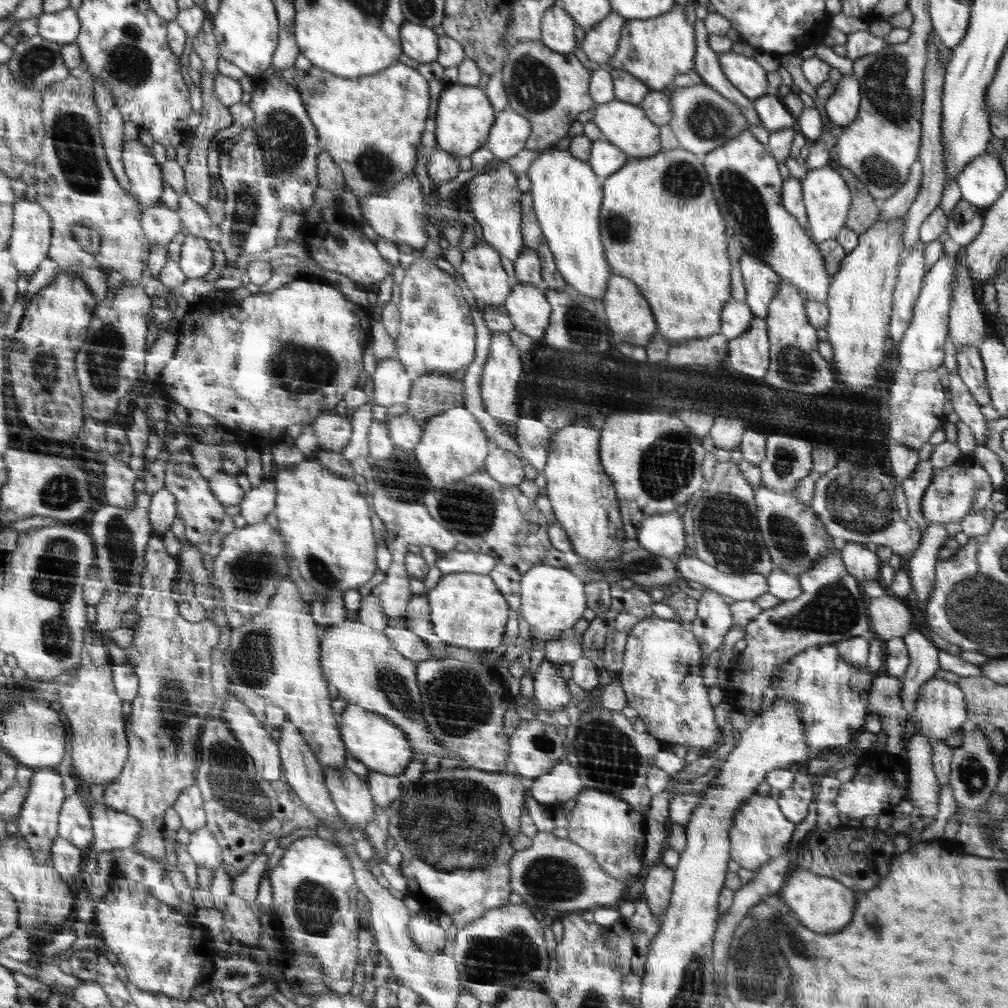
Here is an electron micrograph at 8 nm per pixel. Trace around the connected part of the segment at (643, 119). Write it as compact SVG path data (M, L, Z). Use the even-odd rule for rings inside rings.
M614 99L606 104L597 106L594 113L594 124L600 129L606 141L617 145L629 158L643 159L660 152L660 138L658 138L658 124L646 116L640 105L630 104L623 100Z

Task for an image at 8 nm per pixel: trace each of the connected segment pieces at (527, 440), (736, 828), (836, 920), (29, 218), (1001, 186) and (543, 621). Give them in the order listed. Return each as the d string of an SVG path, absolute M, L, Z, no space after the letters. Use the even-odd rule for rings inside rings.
M524 416L517 420L515 439L520 454L540 472L544 471L552 430L538 420L538 416Z
M756 793L750 796L750 800L746 800L746 804L738 807L734 814L734 826L730 828L729 840L732 841L733 852L730 859L740 864L741 868L755 871L762 864L770 862L788 854L786 845L791 842L792 834L794 834L796 826L793 822L781 812L777 801L771 796L760 796Z
M796 867L789 871L785 885L777 891L777 896L791 908L805 928L814 928L814 932L838 932L842 930L856 910L858 892L843 885L834 877L819 875L810 870Z
M23 196L15 208L15 229L9 249L21 274L30 280L38 272L40 262L48 257L53 242L53 221L33 196Z
M984 152L972 159L955 178L962 199L986 210L1006 190L1007 174L1000 153Z
M535 564L521 575L521 605L518 613L530 624L530 632L533 638L547 641L548 639L558 638L562 631L572 629L572 626L580 620L584 610L586 610L586 596L584 596L584 583L574 574L568 572L566 566L555 567L549 564Z

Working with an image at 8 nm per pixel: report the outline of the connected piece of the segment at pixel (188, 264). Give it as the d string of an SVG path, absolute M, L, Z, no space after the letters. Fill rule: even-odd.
M186 232L177 263L187 278L204 278L213 268L212 249L208 241Z

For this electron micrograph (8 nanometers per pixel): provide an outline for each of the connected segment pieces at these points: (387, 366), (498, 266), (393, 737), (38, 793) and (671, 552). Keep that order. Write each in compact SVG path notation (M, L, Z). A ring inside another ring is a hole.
M394 356L377 362L372 380L374 402L380 406L404 403L412 390L413 377Z
M478 240L474 247L464 251L458 271L478 302L486 306L505 304L513 283L506 276L501 254L491 244Z
M348 705L340 718L341 733L352 758L365 764L369 770L402 778L404 768L412 758L413 747L401 728L385 717L358 705Z
M37 767L29 782L29 795L26 796L22 818L15 829L21 832L22 838L29 844L34 860L38 864L46 864L48 860L52 860L53 841L58 838L60 806L64 804L64 784L58 774L58 767Z
M666 512L658 516L651 516L641 524L641 530L638 533L637 541L639 546L657 554L658 556L674 559L682 552L691 548L690 544L686 543L684 523L682 520L682 513Z

